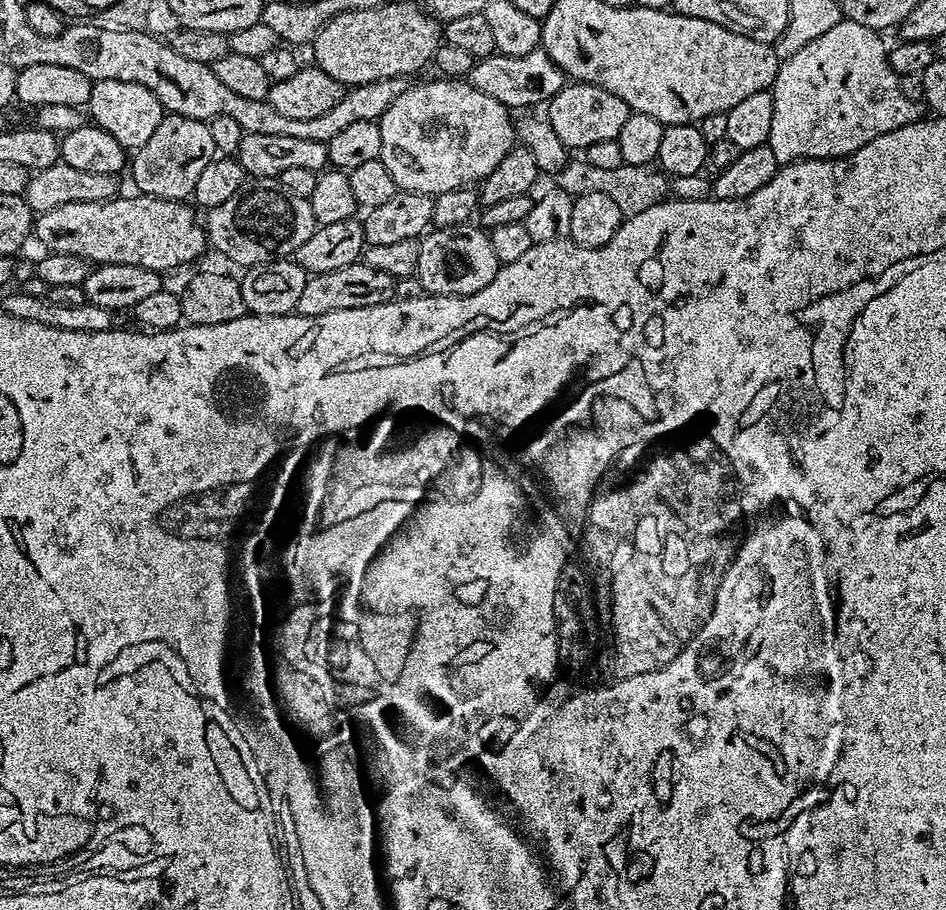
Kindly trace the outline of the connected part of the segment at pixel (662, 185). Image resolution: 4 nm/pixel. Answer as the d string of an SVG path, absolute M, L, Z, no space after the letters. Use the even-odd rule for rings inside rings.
M572 158L561 172L555 173L554 180L557 189L565 191L573 198L582 194L606 194L606 198L612 199L626 218L642 214L642 210L650 210L650 206L658 206L670 196L669 177L652 164L642 166L623 164L615 170L602 170L598 166L590 166L590 162L582 158Z

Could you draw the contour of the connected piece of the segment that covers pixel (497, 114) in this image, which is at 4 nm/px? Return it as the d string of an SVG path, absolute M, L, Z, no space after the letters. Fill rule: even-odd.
M435 78L436 80L428 80L425 84L413 83L408 87L401 96L396 98L394 102L386 109L378 121L382 130L382 150L380 151L380 161L386 166L386 170L390 170L390 178L394 178L397 189L402 192L417 192L418 194L426 194L433 198L440 196L446 190L458 190L469 186L479 185L494 170L494 166L498 166L498 162L502 162L502 158L506 158L506 154L517 143L516 129L514 127L514 116L510 109L502 102L494 102L494 98L490 98L490 94L482 94L482 90L478 90L470 82L465 82L460 78Z

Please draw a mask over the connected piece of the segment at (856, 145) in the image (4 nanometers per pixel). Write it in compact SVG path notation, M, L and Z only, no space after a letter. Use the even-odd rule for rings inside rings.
M841 18L838 26L826 30L826 34L822 34L822 38L814 38L814 42L809 42L802 50L798 50L798 54L790 54L790 58L786 58L777 67L776 81L770 89L774 98L774 122L770 125L770 138L767 143L770 150L774 150L774 158L778 158L781 166L796 164L799 160L836 160L839 156L849 156L858 150L862 150L862 146L866 146L866 142L874 142L874 138L882 138L882 134L890 134L890 130L898 130L902 126L921 119L921 105L915 100L906 98L906 94L902 94L900 77L896 75L895 70L890 66L888 48L880 36L883 35L875 28L862 26L862 22Z

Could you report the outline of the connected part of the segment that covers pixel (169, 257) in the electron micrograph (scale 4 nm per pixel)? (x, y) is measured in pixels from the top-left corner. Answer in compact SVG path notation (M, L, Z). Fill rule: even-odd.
M133 195L129 200L70 202L66 206L58 206L58 210L41 212L34 220L35 239L40 239L48 252L74 254L93 265L130 263L161 274L168 274L171 268L194 263L204 248L209 247L208 234L191 203Z

